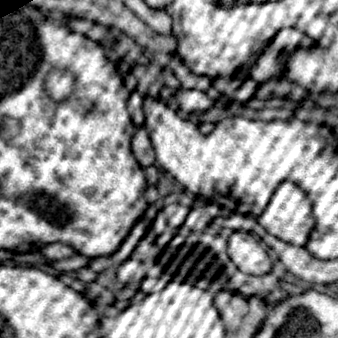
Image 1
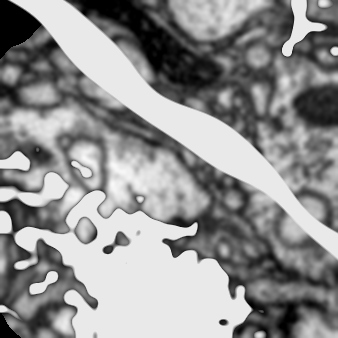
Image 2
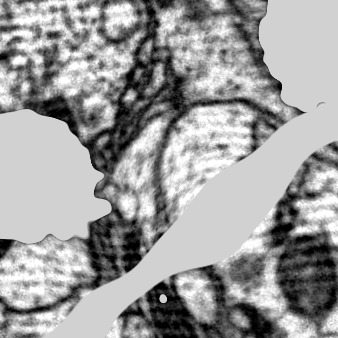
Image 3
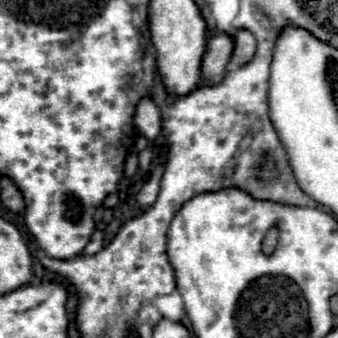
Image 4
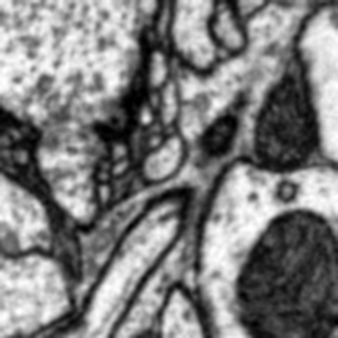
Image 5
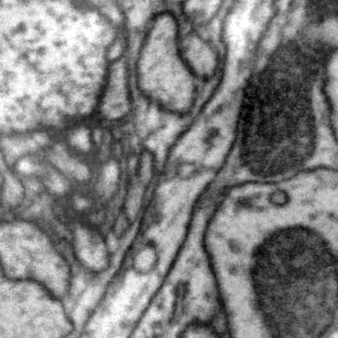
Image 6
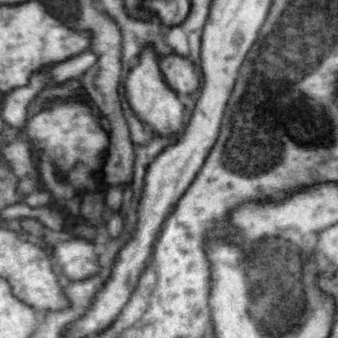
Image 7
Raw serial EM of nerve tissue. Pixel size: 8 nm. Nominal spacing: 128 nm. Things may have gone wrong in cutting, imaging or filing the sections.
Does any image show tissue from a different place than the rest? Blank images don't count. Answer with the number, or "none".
none

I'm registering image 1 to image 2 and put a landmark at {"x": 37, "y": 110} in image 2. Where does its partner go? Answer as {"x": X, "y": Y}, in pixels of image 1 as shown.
{"x": 327, "y": 260}

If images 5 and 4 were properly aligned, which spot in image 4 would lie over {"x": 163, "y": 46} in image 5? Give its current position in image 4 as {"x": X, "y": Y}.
{"x": 140, "y": 96}

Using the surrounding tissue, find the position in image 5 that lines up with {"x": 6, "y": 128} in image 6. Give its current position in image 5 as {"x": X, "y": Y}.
{"x": 18, "y": 105}

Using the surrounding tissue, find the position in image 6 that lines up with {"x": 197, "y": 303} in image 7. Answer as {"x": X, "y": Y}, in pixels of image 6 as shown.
{"x": 215, "y": 308}

